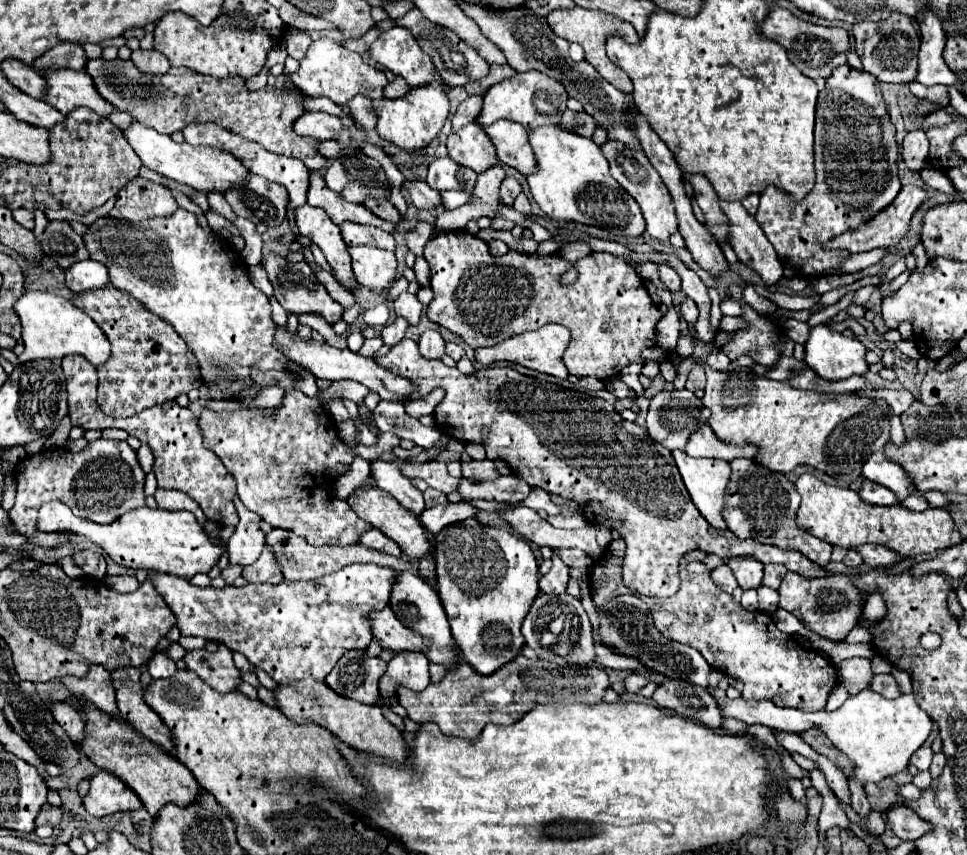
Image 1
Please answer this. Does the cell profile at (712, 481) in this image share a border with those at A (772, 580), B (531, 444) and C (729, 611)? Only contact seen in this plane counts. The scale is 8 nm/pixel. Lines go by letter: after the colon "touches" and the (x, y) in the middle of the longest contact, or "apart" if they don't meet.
A: apart
B: touches (691, 498)
C: apart

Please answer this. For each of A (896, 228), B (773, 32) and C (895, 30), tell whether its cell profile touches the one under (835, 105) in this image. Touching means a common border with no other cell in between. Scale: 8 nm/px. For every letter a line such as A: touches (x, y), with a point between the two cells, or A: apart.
A: touches (857, 227)
B: touches (836, 68)
C: touches (871, 74)

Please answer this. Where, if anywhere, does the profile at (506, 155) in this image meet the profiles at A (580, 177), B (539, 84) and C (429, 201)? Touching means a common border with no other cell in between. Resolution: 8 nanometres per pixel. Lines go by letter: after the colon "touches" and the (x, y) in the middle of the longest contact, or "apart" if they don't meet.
A: touches (533, 153)
B: touches (510, 120)
C: apart

